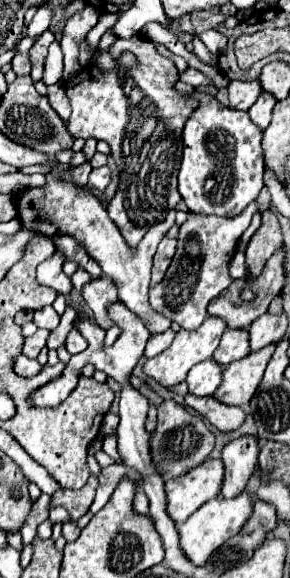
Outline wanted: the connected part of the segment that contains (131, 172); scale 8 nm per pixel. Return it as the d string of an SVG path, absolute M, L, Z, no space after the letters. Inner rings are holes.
M145 34L133 36L131 40L119 40L109 48L109 54L119 62L121 52L133 52L139 60L139 68L119 68L117 72L101 72L93 64L83 68L75 80L69 80L63 84L67 98L71 102L71 118L69 118L69 128L75 138L97 138L105 140L111 146L111 156L117 162L119 170L119 186L113 196L113 200L107 204L109 218L117 224L121 236L125 242L135 248L141 238L147 234L151 224L159 224L165 220L165 214L177 206L181 200L177 192L177 170L179 170L179 160L181 160L181 130L187 120L187 116L195 110L195 102L189 100L185 94L179 94L173 90L173 84L177 82L177 68L175 64L161 56L153 42L145 38Z

